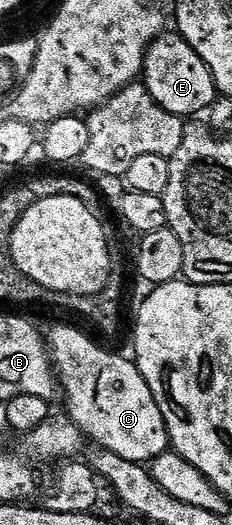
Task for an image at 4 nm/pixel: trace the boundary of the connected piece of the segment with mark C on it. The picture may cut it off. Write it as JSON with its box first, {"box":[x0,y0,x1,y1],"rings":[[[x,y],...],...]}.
{"box":[45,324,168,466],"rings":[[[67,324],[57,325],[51,333],[48,331],[45,343],[62,399],[67,399],[66,415],[92,445],[113,450],[113,454],[121,454],[121,458],[144,466],[168,451],[165,418],[134,359],[127,357],[126,360],[115,352],[106,352],[85,333]]]}

